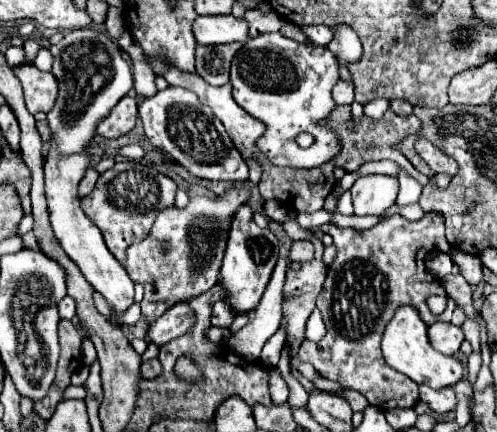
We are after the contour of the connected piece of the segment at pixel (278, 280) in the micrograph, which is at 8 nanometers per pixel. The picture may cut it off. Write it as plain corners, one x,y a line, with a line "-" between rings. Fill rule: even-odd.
278,259
272,279
266,287
266,293
262,295
262,301
252,313
252,319
230,335
228,345
234,353
242,355
248,361
256,361
260,357
260,351
270,335
276,333
282,321
282,287
284,287
284,275
286,275
288,263
286,259

